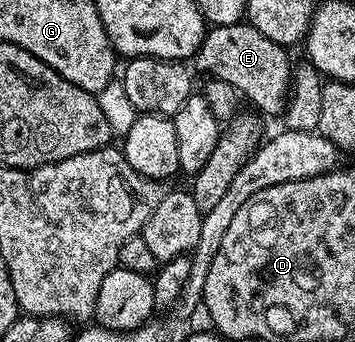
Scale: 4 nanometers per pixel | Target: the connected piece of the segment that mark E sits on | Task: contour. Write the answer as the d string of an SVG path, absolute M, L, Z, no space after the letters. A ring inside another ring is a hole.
M242 20L226 26L213 26L206 33L201 47L195 55L196 69L209 78L227 80L237 89L242 99L253 104L252 109L265 114L284 115L285 105L290 98L290 82L293 80L294 63L289 63L290 51L267 40L263 32Z

